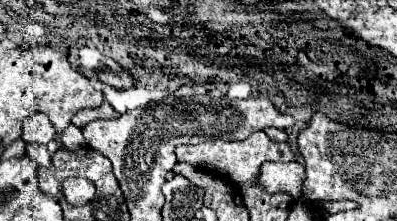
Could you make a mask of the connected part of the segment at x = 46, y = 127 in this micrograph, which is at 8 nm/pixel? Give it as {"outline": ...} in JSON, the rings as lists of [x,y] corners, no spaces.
{"outline":[[[37,112],[29,115],[22,125],[21,138],[25,139],[25,143],[47,145],[54,139],[54,136],[55,129],[44,113]]]}

